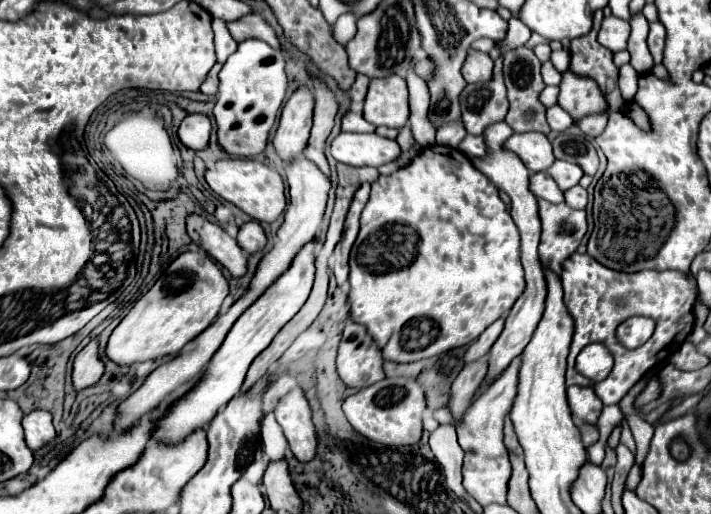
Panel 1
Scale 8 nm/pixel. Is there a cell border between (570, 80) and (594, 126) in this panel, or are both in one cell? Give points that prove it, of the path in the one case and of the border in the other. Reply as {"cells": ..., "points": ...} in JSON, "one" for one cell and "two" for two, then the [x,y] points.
{"cells":"two","points":[[575,126],[582,119],[584,119],[584,117],[589,117],[590,115],[595,114],[609,114]]}

